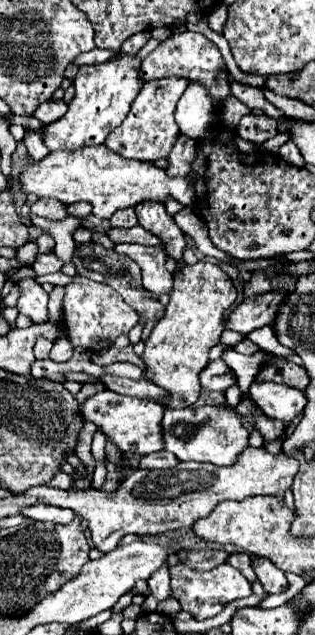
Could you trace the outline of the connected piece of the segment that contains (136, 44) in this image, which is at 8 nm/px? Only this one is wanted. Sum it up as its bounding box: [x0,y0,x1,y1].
[121,32,151,54]

